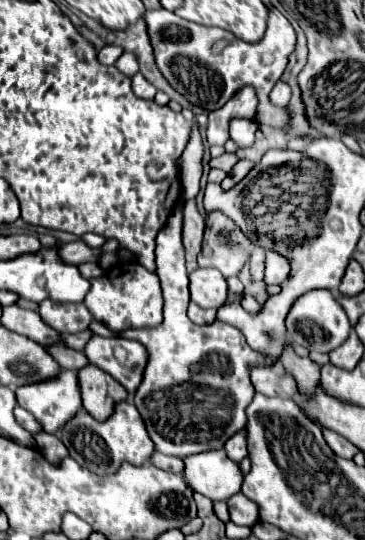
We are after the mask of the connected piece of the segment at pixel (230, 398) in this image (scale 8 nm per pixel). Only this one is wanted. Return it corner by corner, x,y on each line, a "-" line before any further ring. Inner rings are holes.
179,205
165,227
157,235
155,249
155,275
161,281
163,289
163,323
157,327
127,329
121,333
125,339
135,339
149,349
149,365
143,375
133,403
139,409
149,437
153,439
157,451
175,457
189,457
209,449
223,449
225,441
245,429
245,409
253,401
253,383
251,367
273,367
275,357
265,357
251,349
245,341
245,335
237,327
215,321
211,325
195,325
187,317
189,289
187,289
187,271
185,271
185,253
181,243
181,211
-
179,385
197,385
209,387
213,393
167,393

